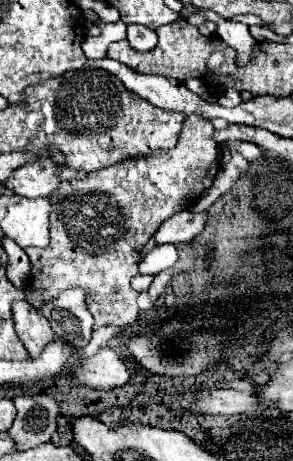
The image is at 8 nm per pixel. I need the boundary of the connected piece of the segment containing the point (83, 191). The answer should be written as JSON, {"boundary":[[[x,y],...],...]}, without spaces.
{"boundary":[[[185,118],[179,142],[171,150],[155,150],[149,156],[127,158],[119,164],[91,172],[81,180],[63,182],[63,186],[51,196],[55,210],[51,212],[51,244],[47,248],[27,248],[31,258],[31,286],[45,288],[45,302],[59,296],[59,292],[75,286],[89,290],[89,312],[95,318],[95,330],[99,326],[127,326],[139,316],[137,292],[131,288],[131,278],[137,274],[143,244],[157,232],[157,228],[177,214],[191,208],[199,196],[211,188],[219,162],[219,144],[213,140],[213,124],[205,118]]]}

